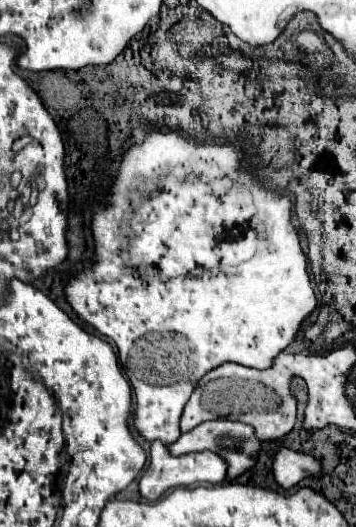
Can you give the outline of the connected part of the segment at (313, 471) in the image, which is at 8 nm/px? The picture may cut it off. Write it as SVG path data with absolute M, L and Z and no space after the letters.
M281 449L273 461L273 473L283 489L291 489L307 477L319 479L323 469L319 459L315 459L313 455L297 453L293 449Z

